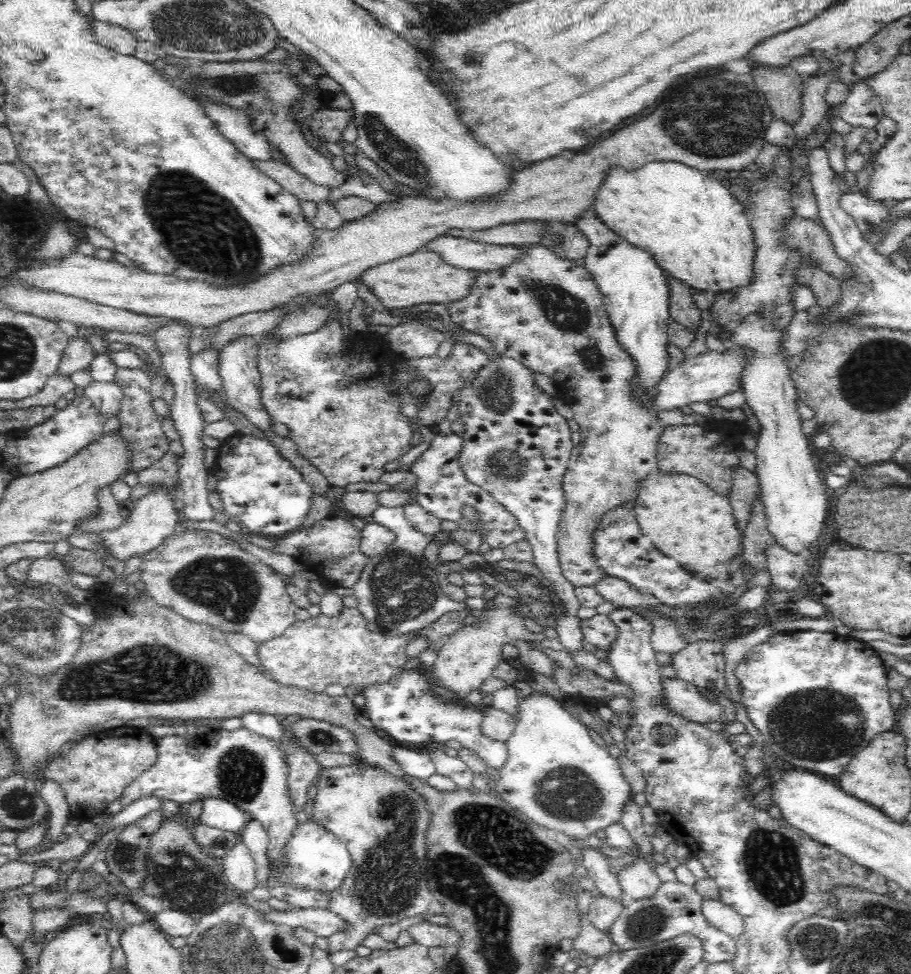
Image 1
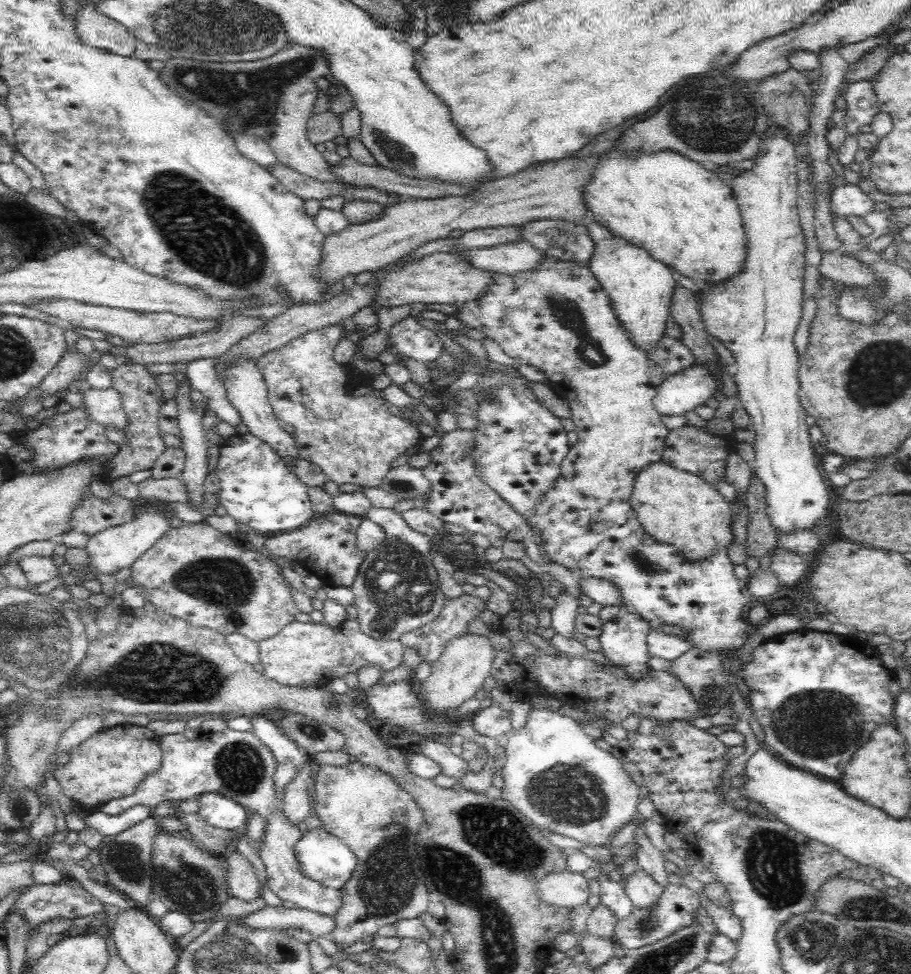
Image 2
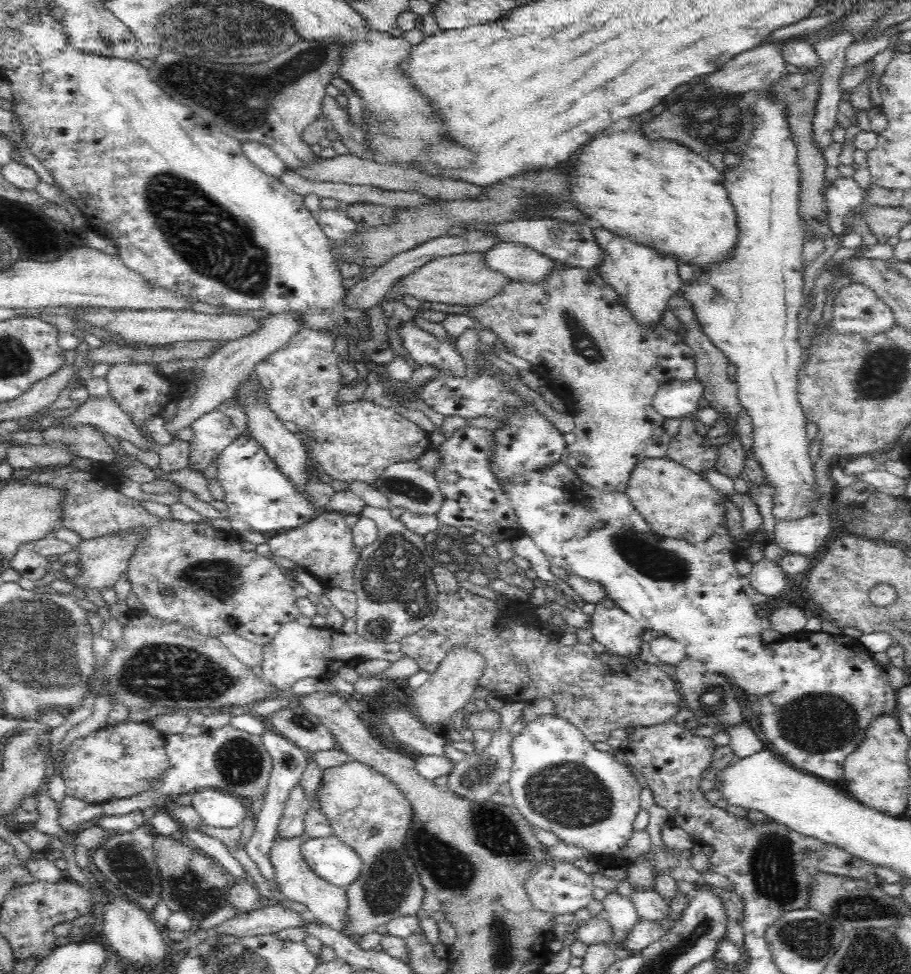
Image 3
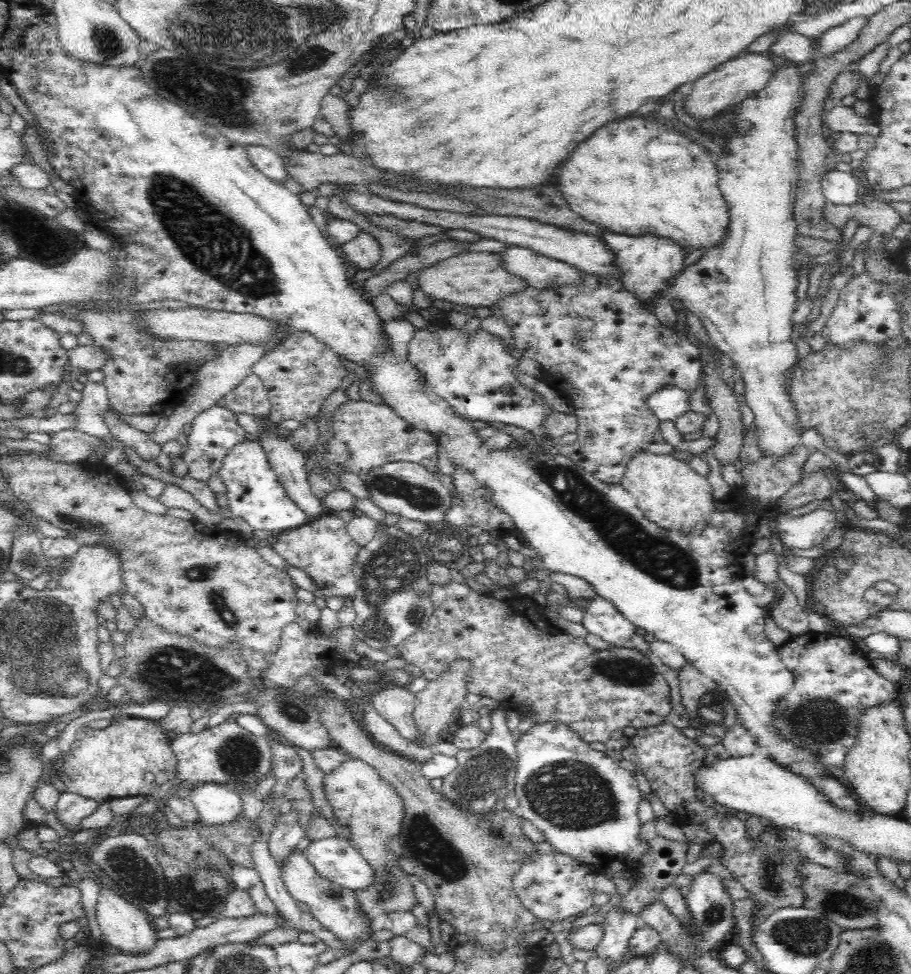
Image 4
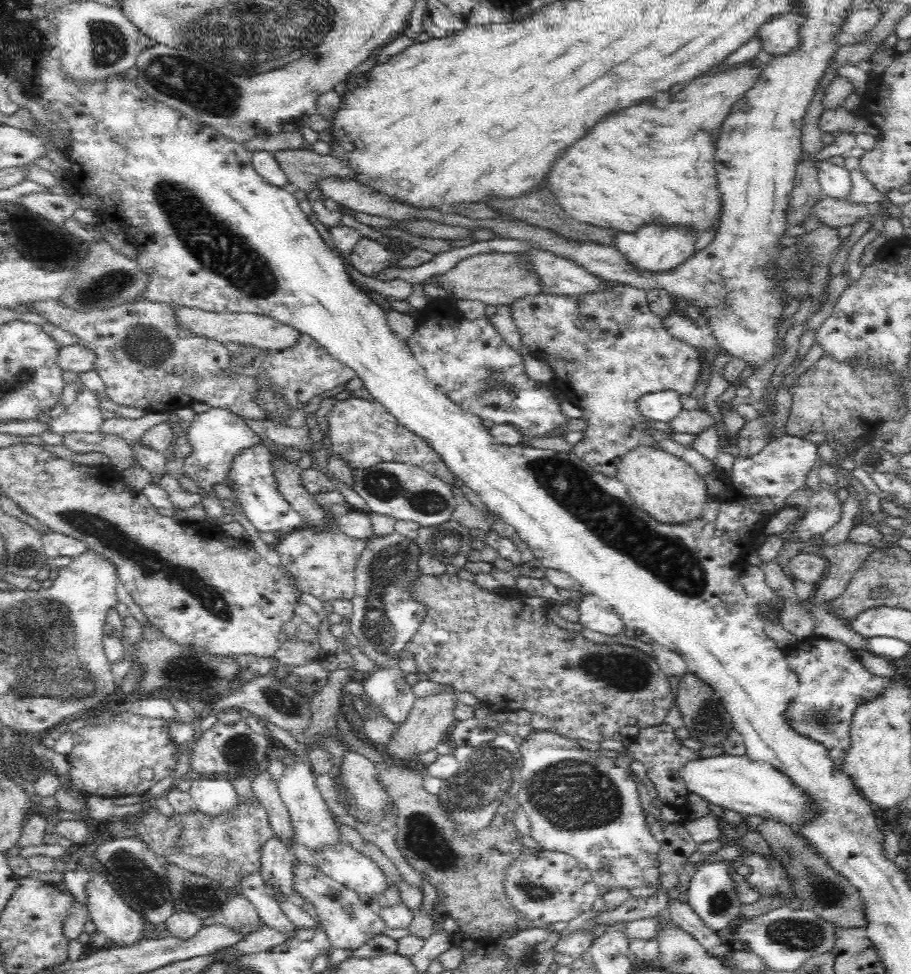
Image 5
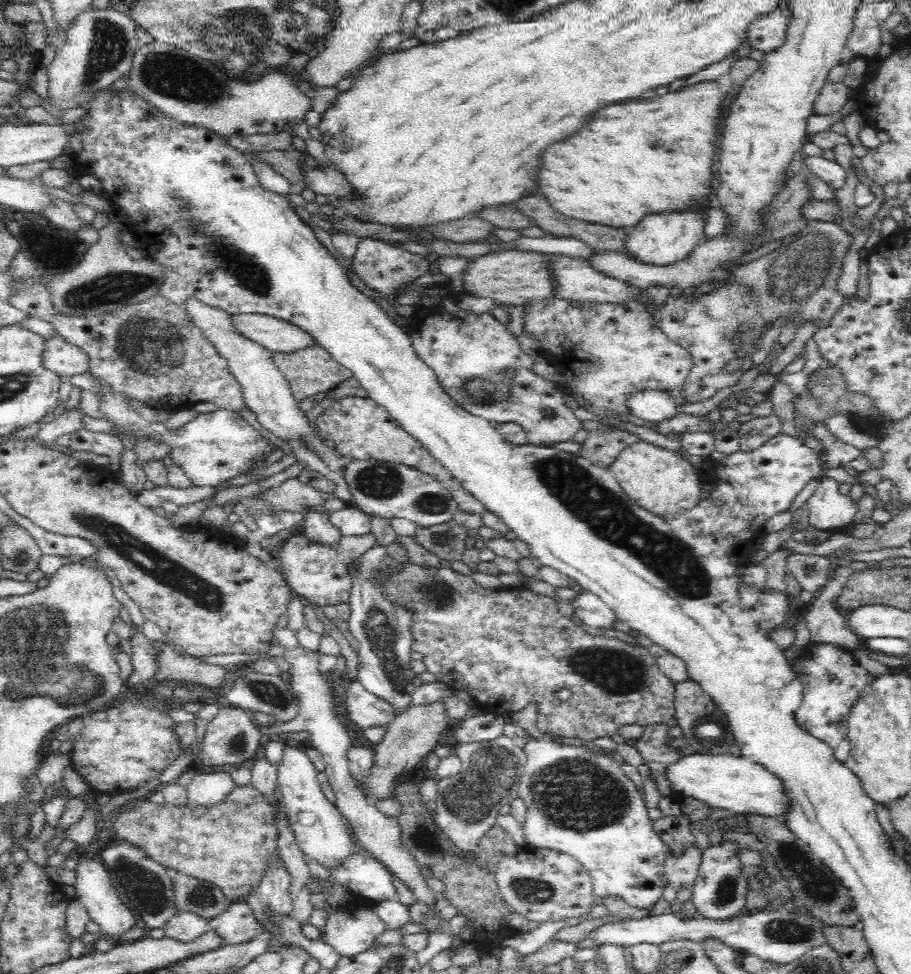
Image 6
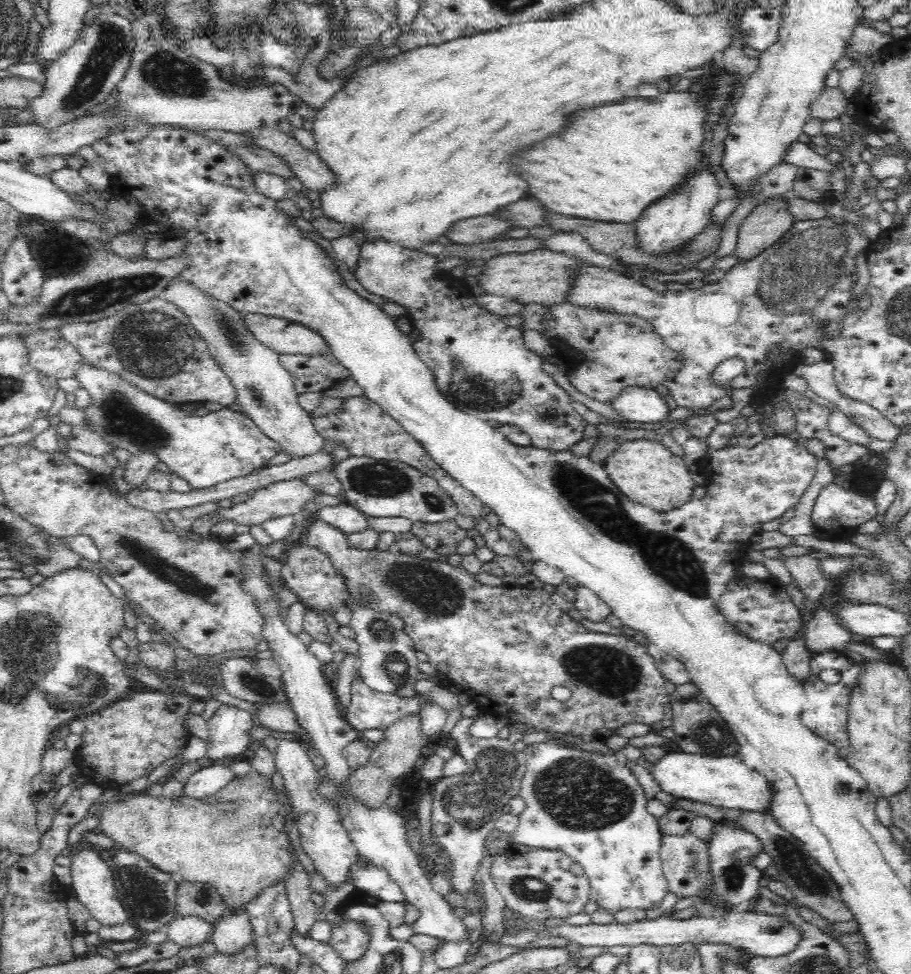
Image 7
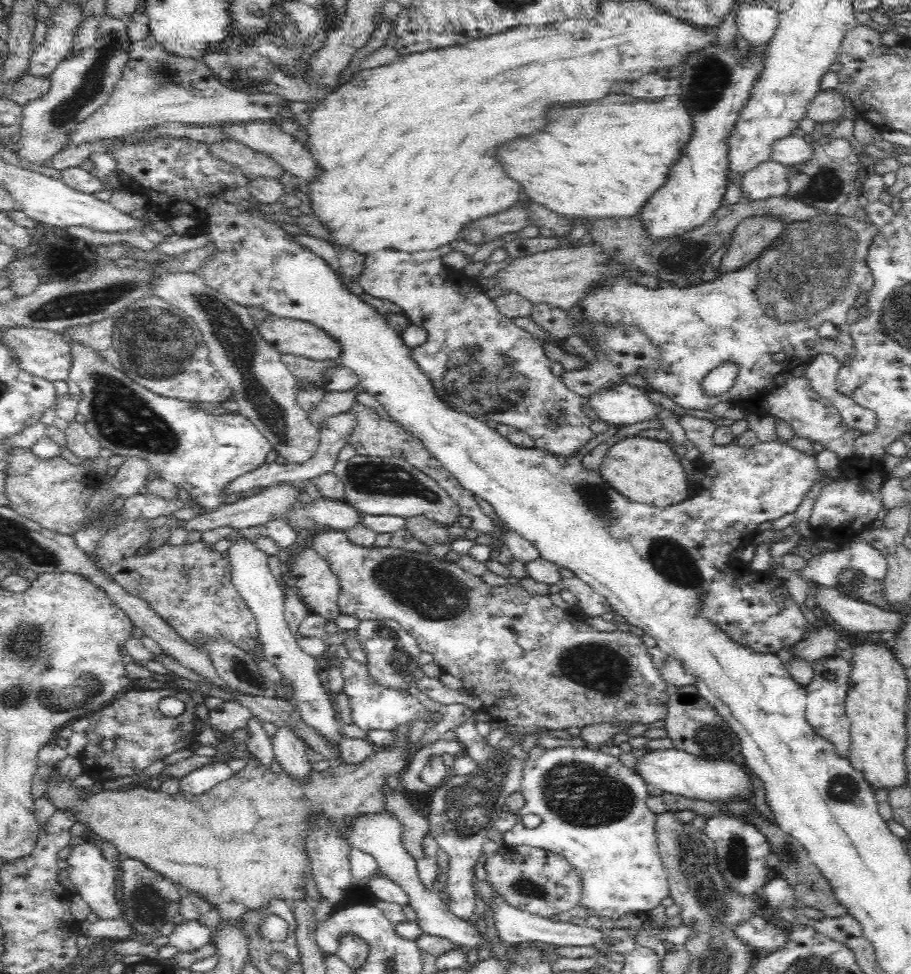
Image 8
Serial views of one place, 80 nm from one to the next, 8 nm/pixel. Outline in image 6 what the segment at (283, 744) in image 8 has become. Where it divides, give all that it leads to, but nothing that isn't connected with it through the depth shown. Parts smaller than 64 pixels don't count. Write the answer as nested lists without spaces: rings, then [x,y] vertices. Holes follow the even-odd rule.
[[[284,743],[282,760],[277,767],[277,789],[282,794],[288,824],[295,835],[295,841],[301,851],[310,858],[314,858],[322,868],[329,873],[338,869],[350,859],[350,856],[359,854],[350,836],[346,821],[341,812],[322,793],[318,780],[317,770],[310,757],[300,748]]]

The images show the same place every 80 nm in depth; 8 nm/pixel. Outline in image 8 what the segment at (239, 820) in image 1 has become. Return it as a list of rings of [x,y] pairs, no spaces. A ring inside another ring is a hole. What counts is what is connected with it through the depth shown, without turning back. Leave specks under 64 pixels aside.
[[[212,762],[202,766],[179,779],[179,790],[194,795],[201,795],[208,792],[216,784],[230,778],[232,769],[228,762]]]

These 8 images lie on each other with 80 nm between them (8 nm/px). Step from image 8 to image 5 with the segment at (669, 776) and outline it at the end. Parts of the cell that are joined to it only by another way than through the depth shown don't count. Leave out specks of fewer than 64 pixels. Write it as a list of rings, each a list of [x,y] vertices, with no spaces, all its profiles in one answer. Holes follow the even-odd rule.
[[[725,752],[710,758],[694,757],[686,761],[676,775],[688,794],[696,794],[714,806],[738,812],[744,817],[762,816],[794,827],[815,815],[803,792],[797,790],[789,778],[765,762],[750,760],[745,754],[732,756]]]

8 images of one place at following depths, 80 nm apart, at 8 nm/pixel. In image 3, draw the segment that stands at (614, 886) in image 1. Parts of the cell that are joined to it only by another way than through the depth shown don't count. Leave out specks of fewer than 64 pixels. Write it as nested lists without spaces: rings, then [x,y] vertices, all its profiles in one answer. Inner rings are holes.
[[[616,891],[609,892],[602,903],[604,909],[600,918],[608,923],[612,931],[606,947],[614,953],[617,948],[622,947],[624,940],[628,938],[634,926],[641,922],[641,919],[632,900],[628,896],[620,896]]]

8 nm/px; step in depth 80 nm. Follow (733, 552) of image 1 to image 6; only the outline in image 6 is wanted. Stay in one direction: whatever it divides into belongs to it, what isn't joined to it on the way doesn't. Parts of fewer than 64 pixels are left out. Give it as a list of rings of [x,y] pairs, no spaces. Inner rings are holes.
[[[643,440],[626,446],[608,469],[615,476],[623,491],[642,508],[663,517],[667,512],[680,512],[699,503],[703,491],[697,471],[688,460]]]

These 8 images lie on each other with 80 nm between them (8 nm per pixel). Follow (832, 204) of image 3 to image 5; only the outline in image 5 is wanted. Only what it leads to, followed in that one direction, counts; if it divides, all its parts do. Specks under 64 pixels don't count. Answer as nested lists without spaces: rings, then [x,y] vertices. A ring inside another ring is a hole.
[[[815,161],[818,181],[824,195],[848,198],[852,189],[849,170],[828,162]]]

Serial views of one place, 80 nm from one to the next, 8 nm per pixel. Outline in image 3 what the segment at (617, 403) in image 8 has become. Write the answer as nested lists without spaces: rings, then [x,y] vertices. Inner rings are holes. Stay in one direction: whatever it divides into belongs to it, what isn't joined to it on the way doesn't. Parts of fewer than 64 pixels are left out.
[[[698,380],[692,383],[669,383],[656,392],[652,407],[664,419],[682,419],[699,409],[698,403],[703,396],[704,389]]]

